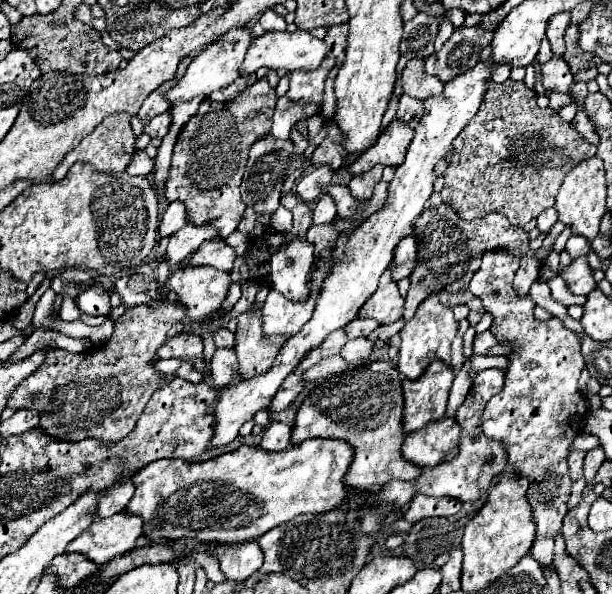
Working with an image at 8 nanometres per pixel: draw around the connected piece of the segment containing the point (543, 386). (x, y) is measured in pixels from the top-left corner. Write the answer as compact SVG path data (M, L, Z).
M486 252L482 254L482 266L474 272L470 280L470 290L478 290L478 294L484 302L486 312L494 316L494 322L490 326L490 332L496 336L500 344L510 344L510 354L508 354L508 368L504 368L504 388L490 398L490 402L484 408L482 414L482 430L486 438L498 440L506 446L508 452L508 462L514 468L514 474L524 476L530 480L530 486L526 490L526 500L532 508L532 516L536 520L536 540L532 544L530 556L540 562L540 566L552 568L552 556L554 556L554 538L562 528L562 520L568 512L568 500L570 500L570 472L566 464L566 456L572 450L572 442L578 436L584 416L588 412L588 402L586 396L578 390L578 380L580 372L584 368L584 358L580 354L580 342L576 340L574 332L568 330L558 318L550 318L548 322L540 322L534 318L534 302L530 296L518 296L516 288L512 284L514 274L518 270L520 258L504 252Z

